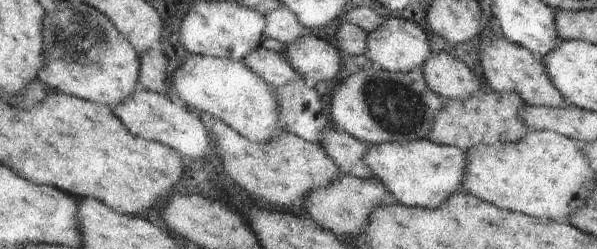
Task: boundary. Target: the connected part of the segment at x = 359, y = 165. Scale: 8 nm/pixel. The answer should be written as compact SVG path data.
M335 126L325 129L319 144L341 168L341 174L364 179L375 177L364 161L369 144L357 140L347 131L339 130Z

